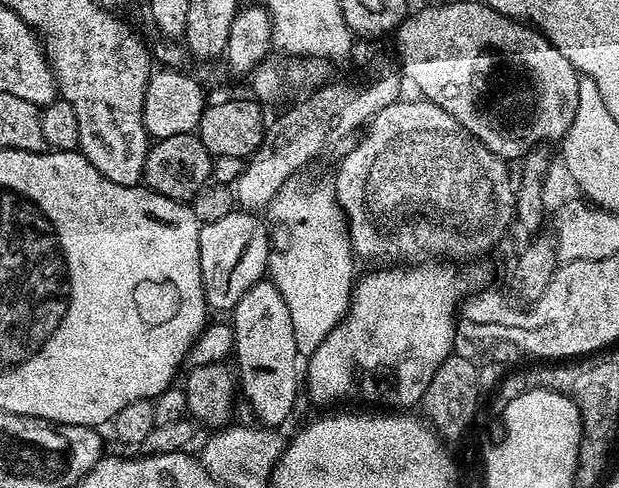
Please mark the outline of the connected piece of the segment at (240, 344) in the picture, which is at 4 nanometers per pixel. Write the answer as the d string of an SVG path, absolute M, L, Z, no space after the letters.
M263 280L252 284L252 288L248 288L248 292L244 292L244 296L240 296L240 300L234 306L232 311L232 329L234 331L234 353L232 355L233 361L238 361L238 366L236 365L236 378L240 383L240 394L246 397L246 402L248 405L254 409L254 414L259 423L267 428L282 428L285 427L285 422L289 420L290 413L294 410L294 401L298 398L298 390L300 394L300 362L298 366L298 361L300 361L300 355L297 350L297 344L295 339L295 333L293 332L291 313L288 312L288 307L284 302L284 298L274 286L274 283L270 280Z

